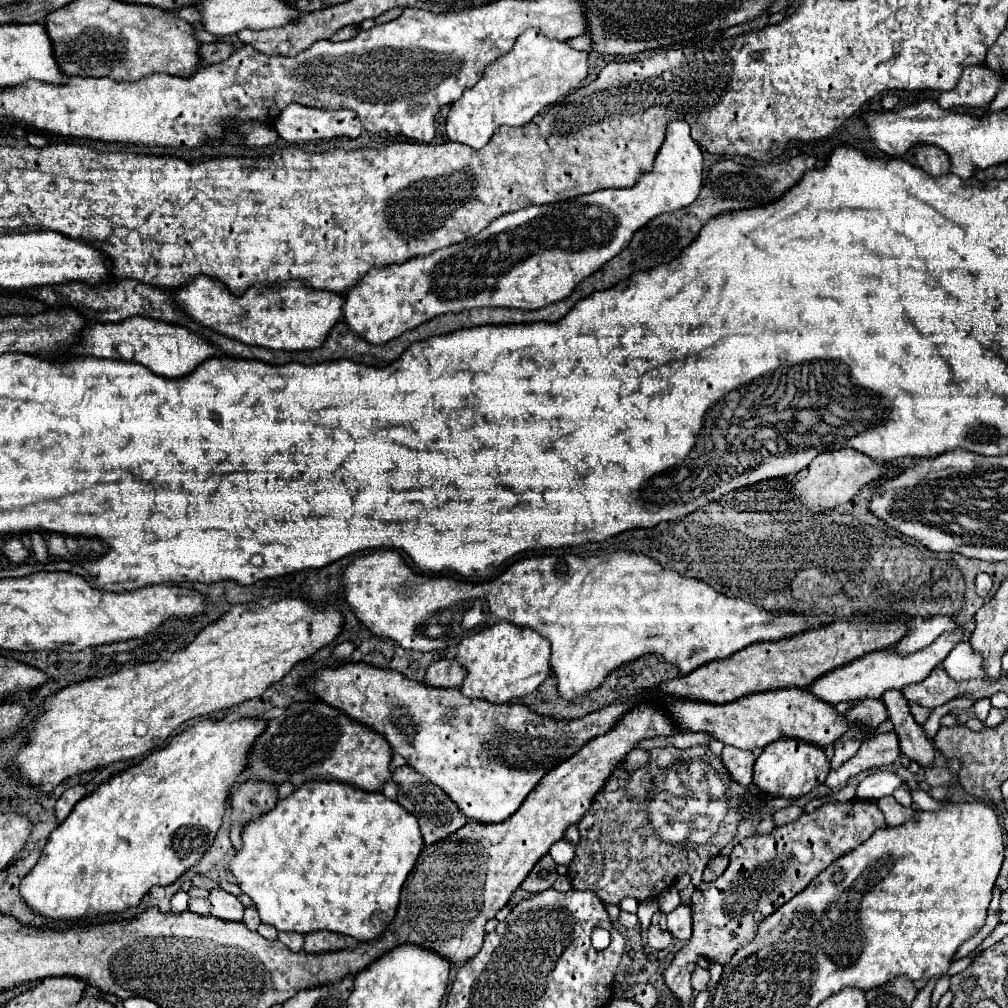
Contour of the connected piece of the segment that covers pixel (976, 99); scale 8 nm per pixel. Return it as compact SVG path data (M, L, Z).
M968 66L964 68L958 84L950 92L942 92L938 98L938 104L942 108L982 108L990 104L1000 88L1000 84L1006 78L992 72L986 66Z

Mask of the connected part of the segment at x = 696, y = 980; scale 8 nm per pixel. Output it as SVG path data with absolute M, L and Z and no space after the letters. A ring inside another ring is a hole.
M698 966L696 972L692 974L692 986L694 986L694 990L704 992L704 990L708 990L708 984L710 984L710 972Z

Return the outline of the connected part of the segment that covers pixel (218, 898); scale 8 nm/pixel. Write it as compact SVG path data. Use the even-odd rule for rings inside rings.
M214 888L210 890L210 906L212 906L212 916L216 918L222 918L222 920L242 920L242 914L244 914L244 906L242 902L234 896L234 894L228 894L224 892L222 888Z

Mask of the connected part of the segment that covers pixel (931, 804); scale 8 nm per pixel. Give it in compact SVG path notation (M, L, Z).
M910 790L912 794L912 800L914 800L914 806L918 810L936 810L938 808L938 800L930 798L924 790Z

